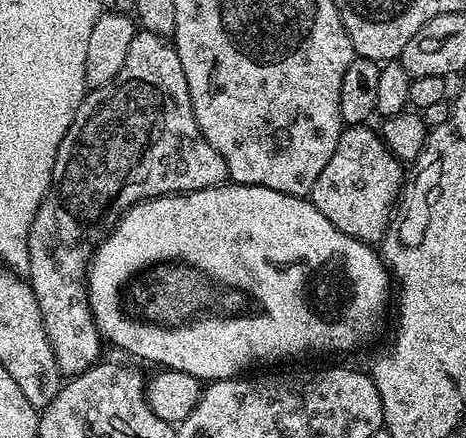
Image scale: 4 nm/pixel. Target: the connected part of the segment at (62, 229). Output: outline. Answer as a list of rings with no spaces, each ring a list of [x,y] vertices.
[[[135,30],[124,69],[120,69],[113,81],[103,87],[87,90],[64,141],[60,141],[50,188],[32,221],[28,236],[28,282],[38,298],[42,324],[63,376],[73,377],[93,367],[99,362],[101,355],[98,354],[104,348],[104,340],[90,312],[86,268],[94,256],[94,248],[102,242],[108,229],[118,224],[127,209],[146,199],[208,189],[227,182],[227,179],[224,157],[208,145],[200,133],[200,125],[196,125],[178,50],[165,35]]]

